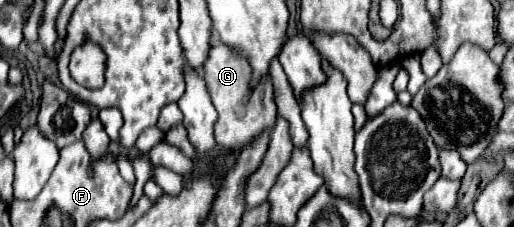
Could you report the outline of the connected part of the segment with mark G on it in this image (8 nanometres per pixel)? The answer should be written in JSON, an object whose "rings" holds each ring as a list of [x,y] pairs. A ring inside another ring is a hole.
{"rings":[[[213,35],[209,47],[209,61],[205,61],[205,83],[211,95],[211,101],[219,113],[215,123],[215,141],[227,149],[243,147],[251,139],[255,139],[263,129],[275,125],[277,105],[273,97],[273,83],[271,77],[265,83],[257,83],[253,91],[249,91],[249,63],[241,59],[241,55],[233,55],[225,43]],[[247,99],[247,101],[245,101]]]}

